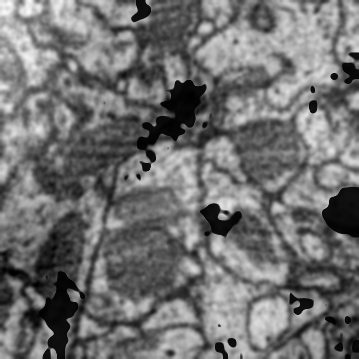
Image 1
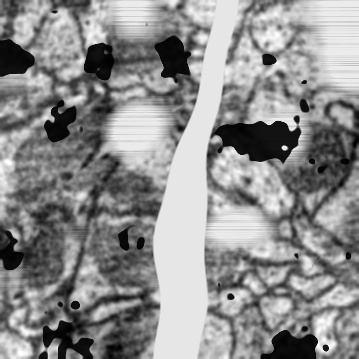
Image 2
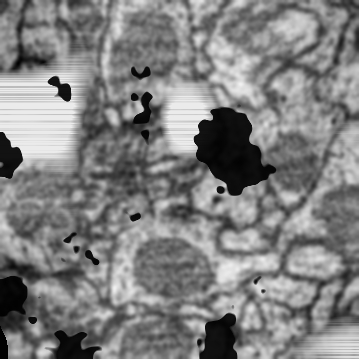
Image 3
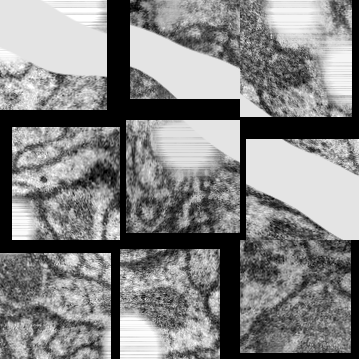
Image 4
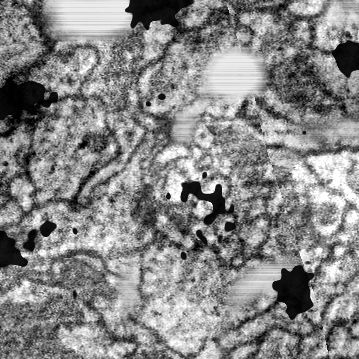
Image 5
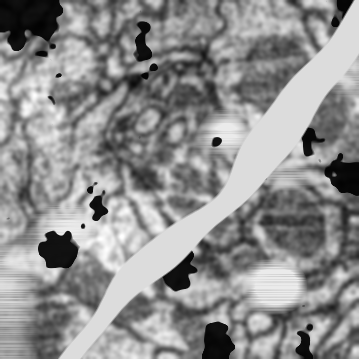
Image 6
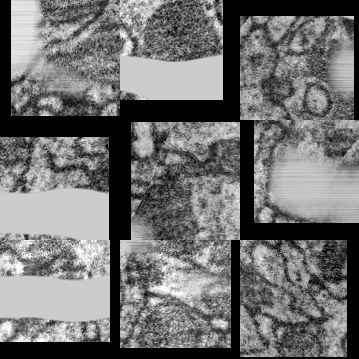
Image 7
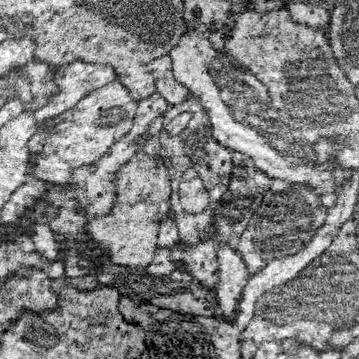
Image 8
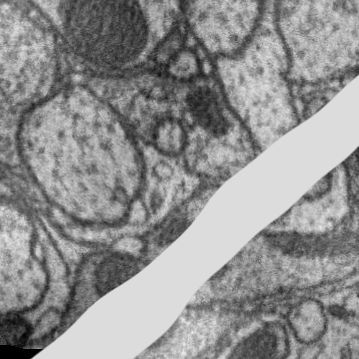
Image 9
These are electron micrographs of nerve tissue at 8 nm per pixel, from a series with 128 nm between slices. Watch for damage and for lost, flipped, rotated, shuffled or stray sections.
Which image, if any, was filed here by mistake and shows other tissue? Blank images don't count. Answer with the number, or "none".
9

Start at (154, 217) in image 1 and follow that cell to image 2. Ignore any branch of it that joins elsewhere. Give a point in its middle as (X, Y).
(142, 180)

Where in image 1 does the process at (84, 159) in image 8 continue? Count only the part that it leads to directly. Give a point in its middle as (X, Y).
(0, 47)

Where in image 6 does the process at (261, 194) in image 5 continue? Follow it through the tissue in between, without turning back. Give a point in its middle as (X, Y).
(272, 82)

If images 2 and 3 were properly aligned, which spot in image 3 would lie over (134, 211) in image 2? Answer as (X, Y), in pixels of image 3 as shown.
(159, 226)

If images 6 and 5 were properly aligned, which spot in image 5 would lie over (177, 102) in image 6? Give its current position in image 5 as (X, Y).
(214, 152)

